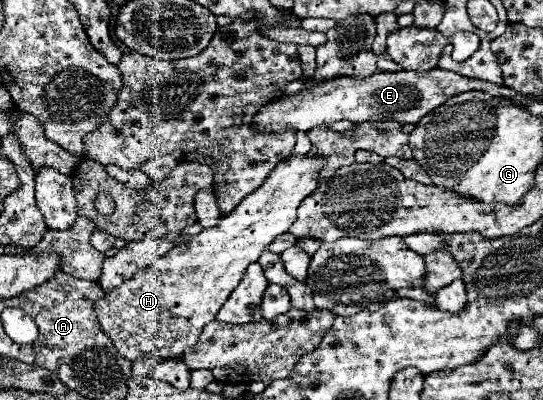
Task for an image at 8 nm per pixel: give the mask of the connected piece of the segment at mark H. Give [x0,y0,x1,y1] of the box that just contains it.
[95,156,323,362]

